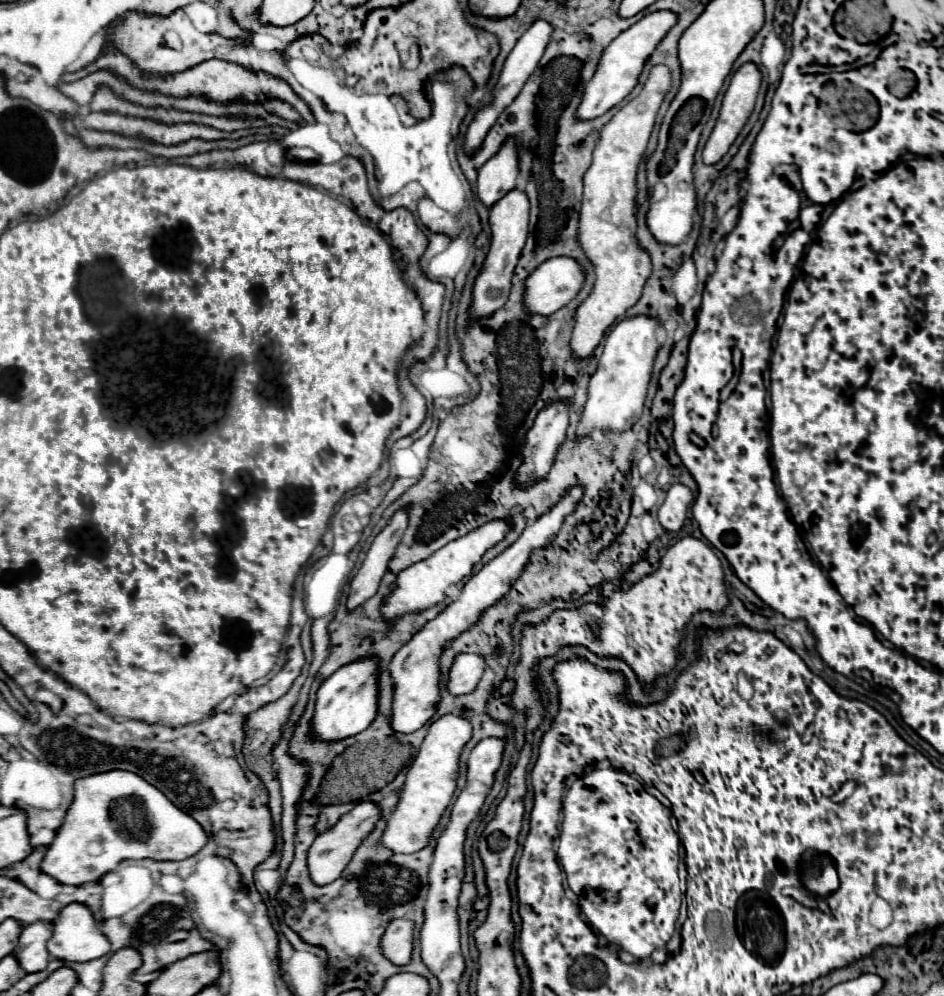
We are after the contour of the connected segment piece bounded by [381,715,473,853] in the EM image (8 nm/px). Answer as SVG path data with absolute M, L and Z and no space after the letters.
M443 715L429 725L429 731L423 739L423 745L409 767L405 787L399 797L399 805L393 811L387 829L381 837L381 843L395 853L415 853L429 845L435 827L439 825L445 809L451 803L451 797L457 789L459 777L459 757L467 741L471 739L471 723L463 717Z

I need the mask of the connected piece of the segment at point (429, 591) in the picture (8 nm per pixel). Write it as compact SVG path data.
M489 521L483 527L471 531L469 535L459 537L459 539L447 543L439 551L435 551L429 559L419 561L419 563L411 565L409 569L401 571L399 577L397 577L397 587L393 589L393 593L383 603L383 615L389 621L395 621L397 617L401 617L405 613L423 611L427 607L433 607L433 605L441 603L445 599L445 589L455 585L455 583L459 583L463 577L467 577L471 573L473 565L479 563L481 555L489 547L499 543L505 537L507 531L509 531L509 525L505 521Z

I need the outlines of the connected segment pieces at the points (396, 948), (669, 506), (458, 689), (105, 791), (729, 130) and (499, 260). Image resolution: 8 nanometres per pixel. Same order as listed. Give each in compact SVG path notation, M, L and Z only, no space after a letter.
M401 917L389 923L383 935L381 947L385 957L389 957L395 965L407 965L411 961L413 929L415 929L415 923L407 917Z
M675 483L669 487L665 501L659 507L658 521L668 532L677 532L683 527L687 517L687 507L693 501L693 491L683 485Z
M461 653L457 655L451 671L449 671L449 691L453 695L465 695L471 693L477 683L481 681L483 673L485 673L487 663L483 661L483 657L475 657L471 653Z
M107 771L75 781L75 797L55 841L41 863L43 873L63 885L99 881L127 859L177 861L195 855L207 843L203 827L177 809L159 789L131 771Z
M745 63L741 65L733 79L731 79L731 85L727 87L725 91L725 97L723 97L723 107L721 107L721 113L719 113L719 119L717 119L717 125L703 149L703 161L707 165L713 165L717 161L721 161L721 157L729 151L731 143L737 139L739 131L743 129L743 125L747 123L747 119L751 117L753 109L755 109L755 99L757 99L757 93L759 93L759 87L761 87L761 71L755 63Z
M511 189L505 193L495 205L489 209L489 223L491 223L491 247L485 259L485 269L479 273L475 287L473 287L473 307L471 307L471 321L487 317L501 309L509 297L511 289L511 275L517 265L519 253L527 239L527 225L529 225L529 201L527 195L519 189Z

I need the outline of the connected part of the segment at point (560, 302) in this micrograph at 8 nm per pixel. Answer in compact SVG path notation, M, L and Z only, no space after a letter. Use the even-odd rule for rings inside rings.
M553 257L539 265L525 285L527 311L551 315L575 299L583 287L583 267L577 261L571 261L571 257Z

